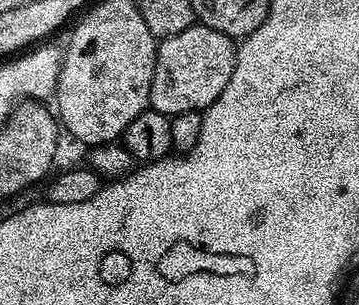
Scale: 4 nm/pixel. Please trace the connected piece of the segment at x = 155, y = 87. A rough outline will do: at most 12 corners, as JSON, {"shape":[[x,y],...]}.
{"shape":[[193,24],[156,48],[151,109],[208,109],[237,43]]}

